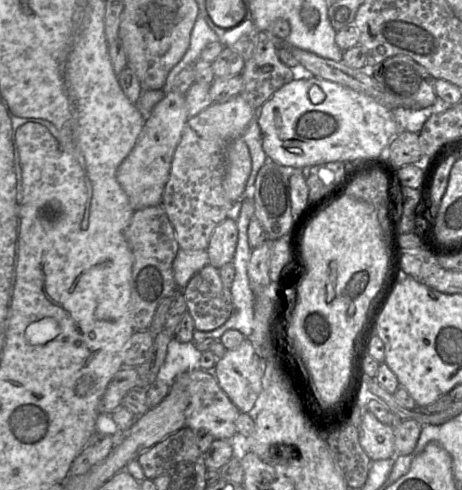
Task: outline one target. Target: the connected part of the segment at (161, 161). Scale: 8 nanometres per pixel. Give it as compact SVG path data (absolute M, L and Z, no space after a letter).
M170 91L155 105L152 113L145 120L134 148L116 171L117 181L127 194L134 211L162 204L173 155L188 119L185 95Z

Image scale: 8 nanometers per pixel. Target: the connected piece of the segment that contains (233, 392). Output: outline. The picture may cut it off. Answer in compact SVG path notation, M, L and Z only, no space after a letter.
M249 339L217 359L213 373L221 389L240 412L248 413L261 393L264 363Z

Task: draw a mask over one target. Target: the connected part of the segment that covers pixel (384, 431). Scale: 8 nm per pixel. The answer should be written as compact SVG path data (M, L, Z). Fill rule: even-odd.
M366 410L362 416L360 444L371 459L393 459L395 457L394 429L390 425L380 422L374 414Z

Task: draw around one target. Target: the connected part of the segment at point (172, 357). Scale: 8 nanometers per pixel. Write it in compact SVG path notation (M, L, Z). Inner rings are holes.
M173 337L168 344L166 358L157 379L165 381L170 386L178 375L199 369L201 355L194 341L179 342Z

